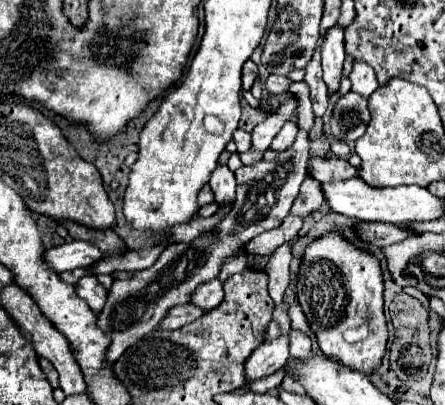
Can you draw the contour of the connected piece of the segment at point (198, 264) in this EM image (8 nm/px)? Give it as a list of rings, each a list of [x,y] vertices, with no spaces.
[[[292,82],[288,86],[288,92],[298,98],[298,136],[296,136],[296,142],[290,150],[284,150],[278,154],[278,162],[256,162],[252,166],[242,166],[236,170],[236,180],[238,180],[238,190],[236,190],[236,206],[232,206],[232,210],[220,220],[220,224],[216,224],[216,228],[208,234],[208,236],[198,236],[194,242],[180,242],[180,244],[170,244],[162,254],[160,258],[154,262],[154,266],[142,270],[142,272],[136,272],[132,274],[130,280],[116,280],[112,284],[112,290],[108,294],[108,300],[102,308],[102,312],[98,314],[98,324],[102,328],[102,332],[106,336],[112,338],[112,344],[108,348],[108,364],[114,364],[126,348],[130,348],[132,344],[136,344],[136,340],[140,340],[144,334],[148,334],[150,330],[158,328],[158,324],[166,318],[168,310],[172,310],[174,306],[182,306],[182,304],[188,304],[194,290],[208,282],[208,280],[214,280],[218,278],[220,270],[222,270],[222,264],[232,258],[232,256],[240,256],[240,254],[246,254],[248,258],[248,252],[246,252],[246,244],[248,240],[252,240],[254,236],[262,234],[262,232],[268,232],[268,230],[274,230],[282,224],[282,220],[288,216],[290,212],[290,206],[294,202],[294,198],[298,196],[300,192],[300,184],[304,182],[304,176],[306,176],[306,160],[308,160],[308,132],[314,124],[314,112],[312,112],[312,102],[310,102],[310,96],[308,96],[308,84],[306,82]]]

